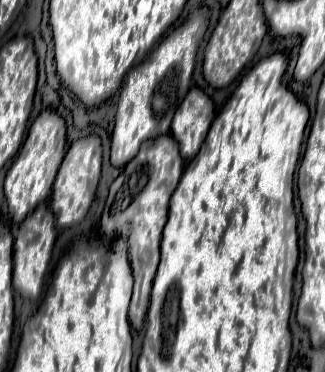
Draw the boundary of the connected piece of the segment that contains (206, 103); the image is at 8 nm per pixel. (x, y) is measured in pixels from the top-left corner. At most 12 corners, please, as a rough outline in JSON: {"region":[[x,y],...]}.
{"region":[[194,86],[172,120],[184,160],[196,156],[214,102]]}

